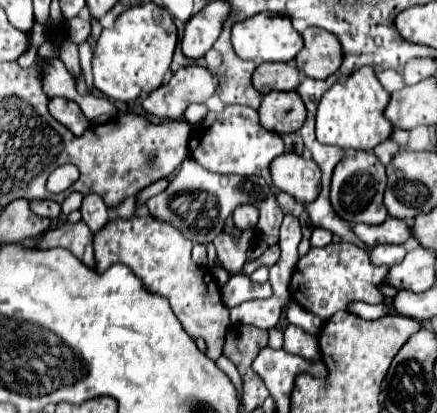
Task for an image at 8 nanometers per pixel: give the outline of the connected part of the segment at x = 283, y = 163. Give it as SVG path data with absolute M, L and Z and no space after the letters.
M281 154L271 162L273 184L297 198L301 204L313 202L321 186L321 170L313 160L305 160L299 154Z

